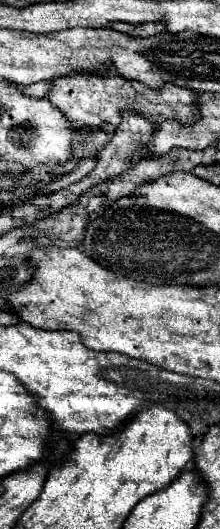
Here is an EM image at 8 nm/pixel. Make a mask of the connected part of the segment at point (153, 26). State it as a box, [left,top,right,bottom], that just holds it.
[108,23,164,37]

